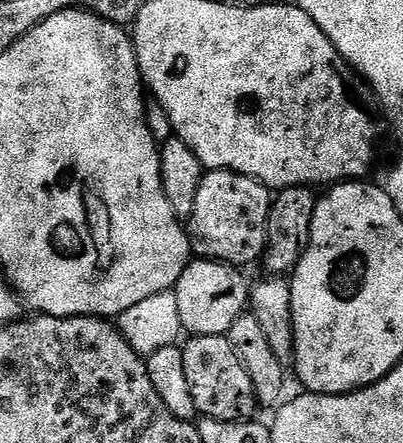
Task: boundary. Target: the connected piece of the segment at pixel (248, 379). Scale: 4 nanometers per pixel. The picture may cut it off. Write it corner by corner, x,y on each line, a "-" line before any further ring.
220,334
187,337
182,346
182,355
188,388
201,417
225,422
248,422
257,415
254,413
260,410
260,403
252,388
252,376
248,376
248,368
244,368
240,356
232,352
229,337

